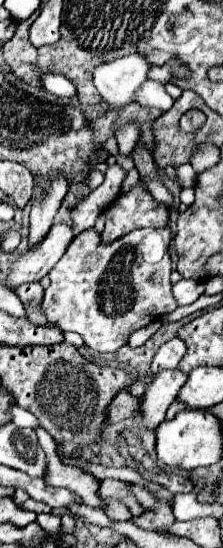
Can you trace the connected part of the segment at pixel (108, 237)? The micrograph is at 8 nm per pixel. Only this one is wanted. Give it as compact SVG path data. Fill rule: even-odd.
M140 181L130 187L130 191L120 193L106 213L106 225L100 233L104 243L112 243L126 233L142 227L166 227L170 219L170 209L162 203L156 203L154 197L140 185Z

